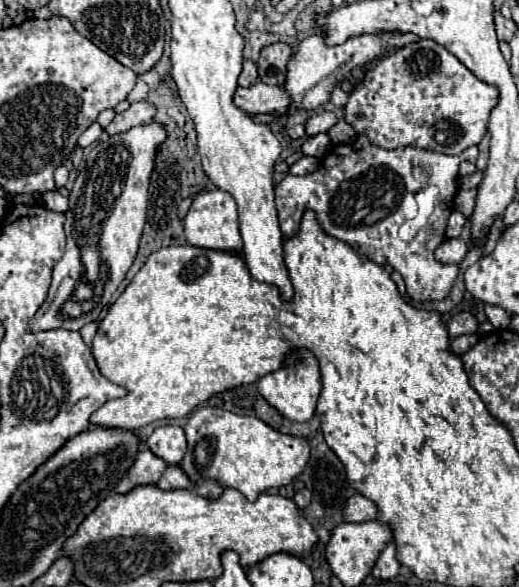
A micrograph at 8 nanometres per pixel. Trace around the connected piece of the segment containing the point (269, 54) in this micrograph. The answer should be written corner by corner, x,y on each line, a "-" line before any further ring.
275,42
271,46
265,46
261,50
261,56
257,60
257,70
259,70
259,80
265,84
281,86
285,80
287,72
287,62
291,56
291,46
285,42

